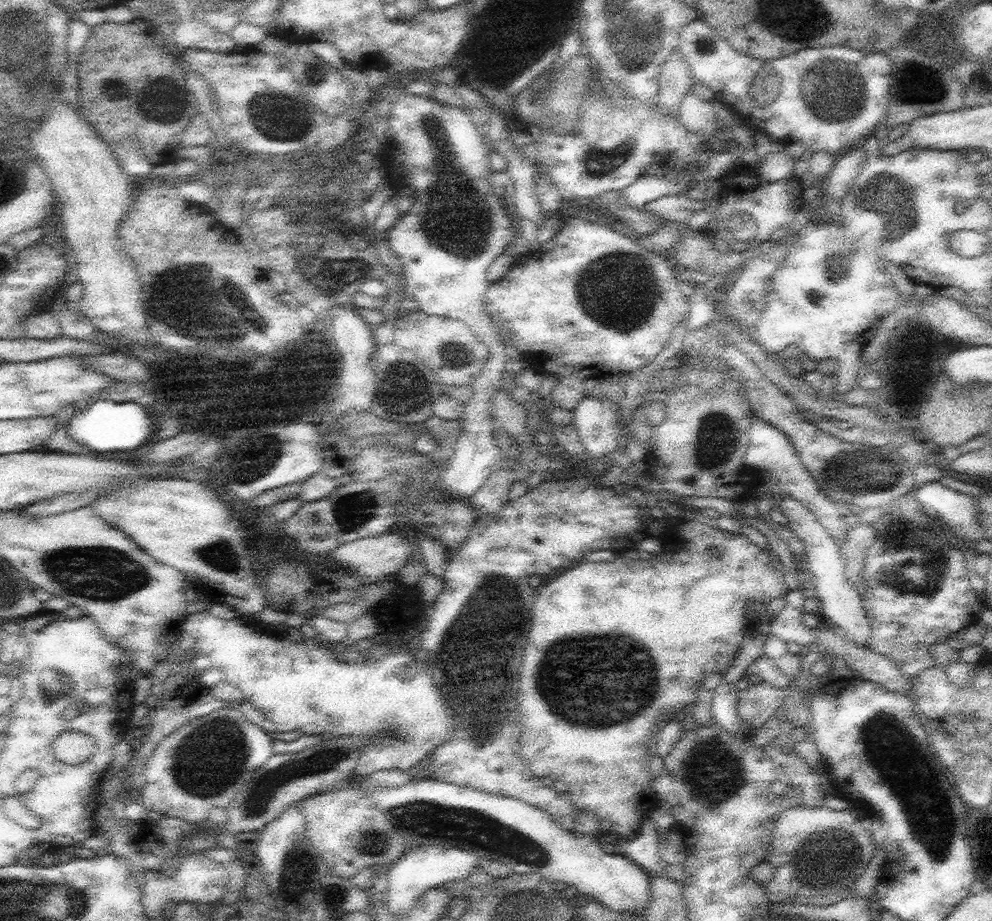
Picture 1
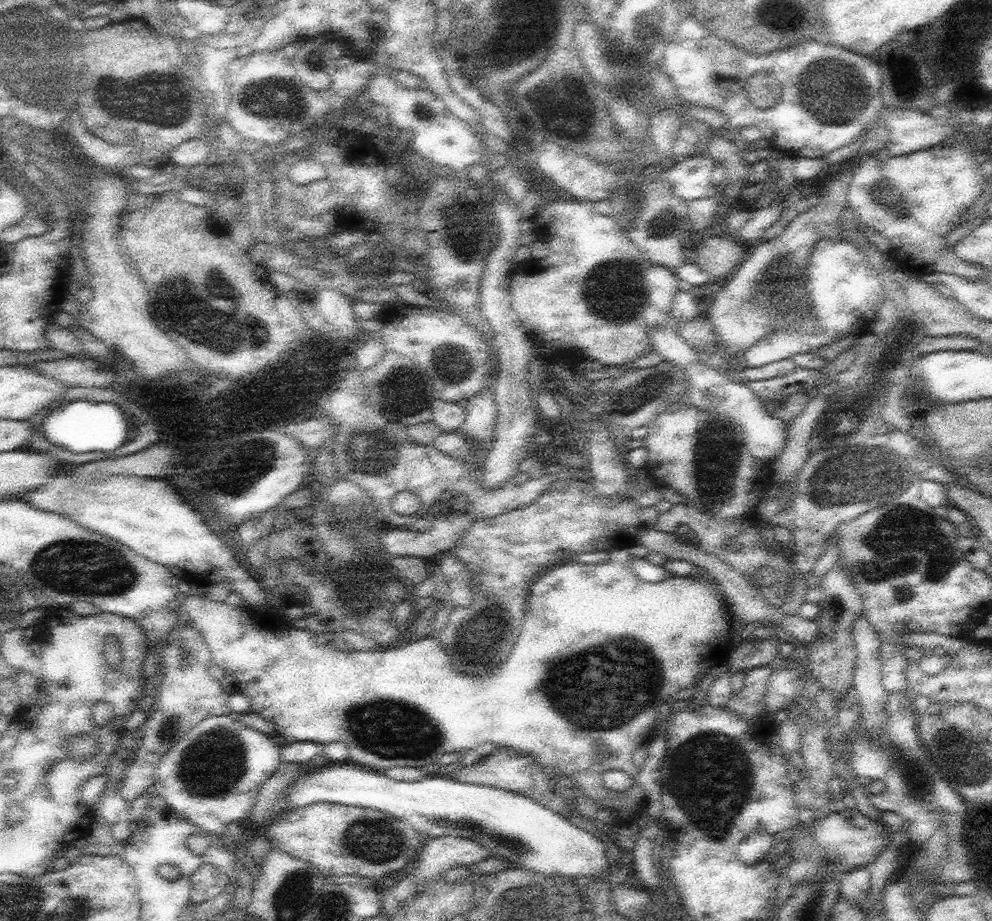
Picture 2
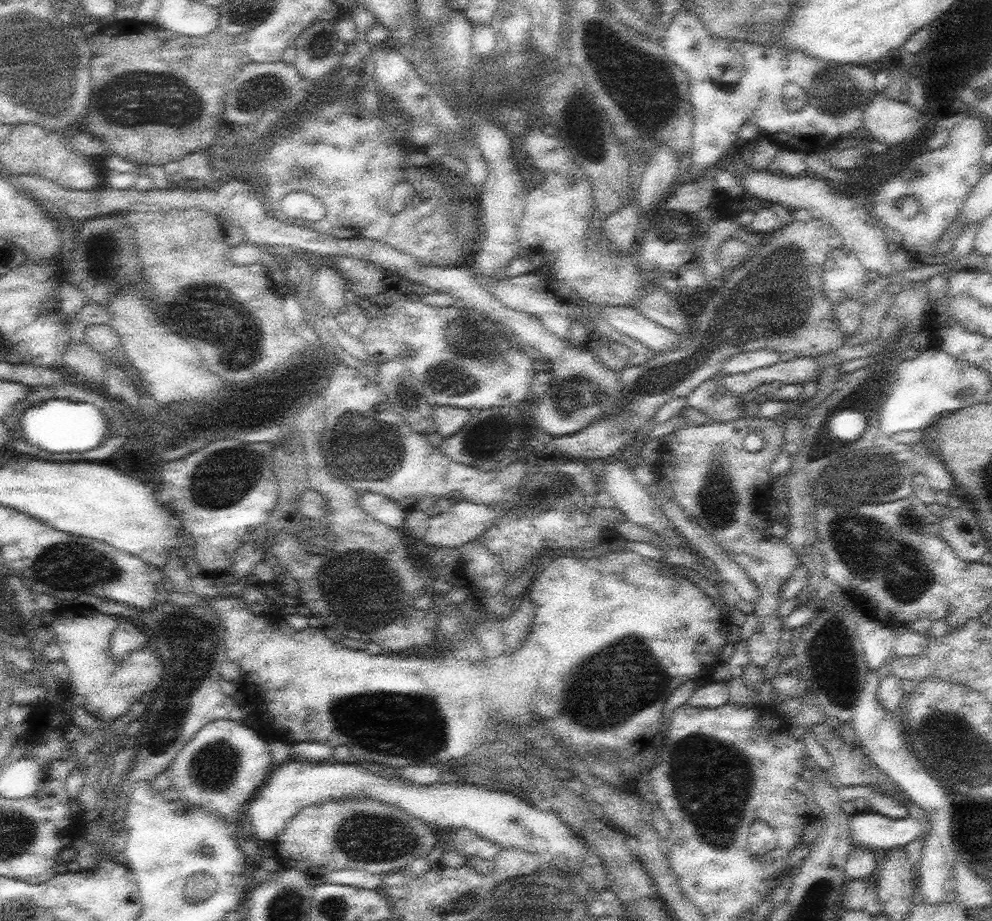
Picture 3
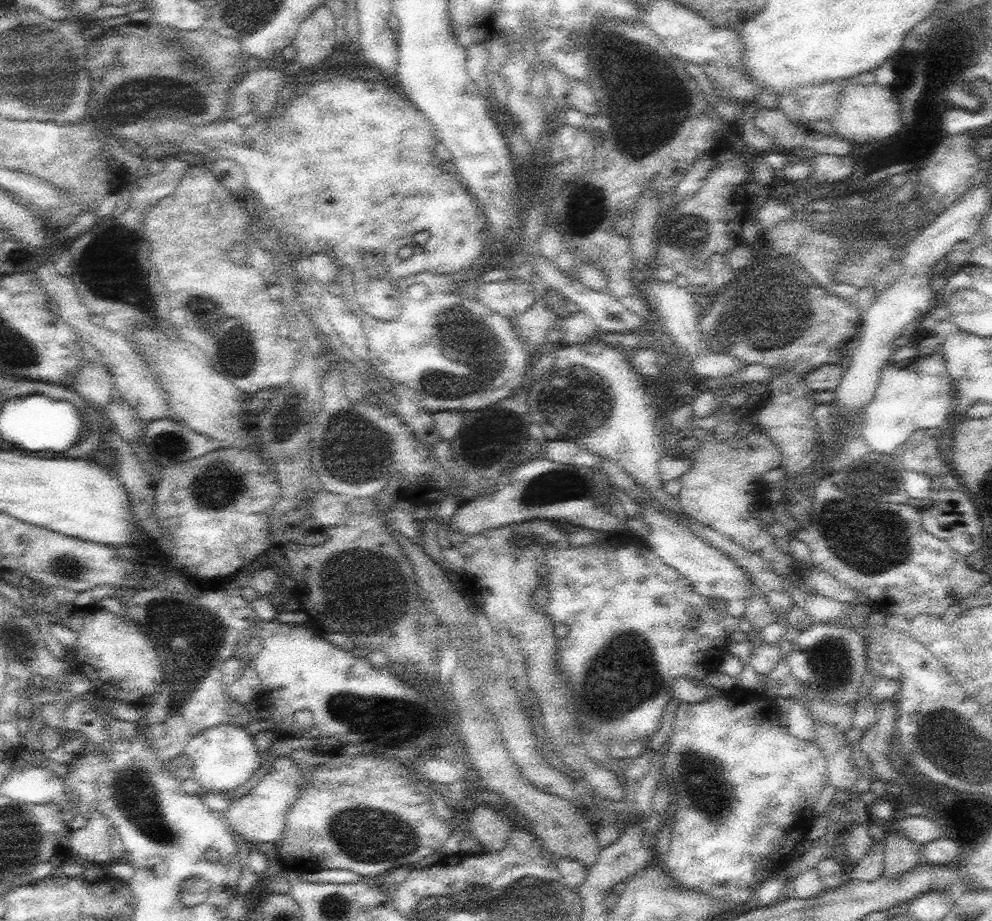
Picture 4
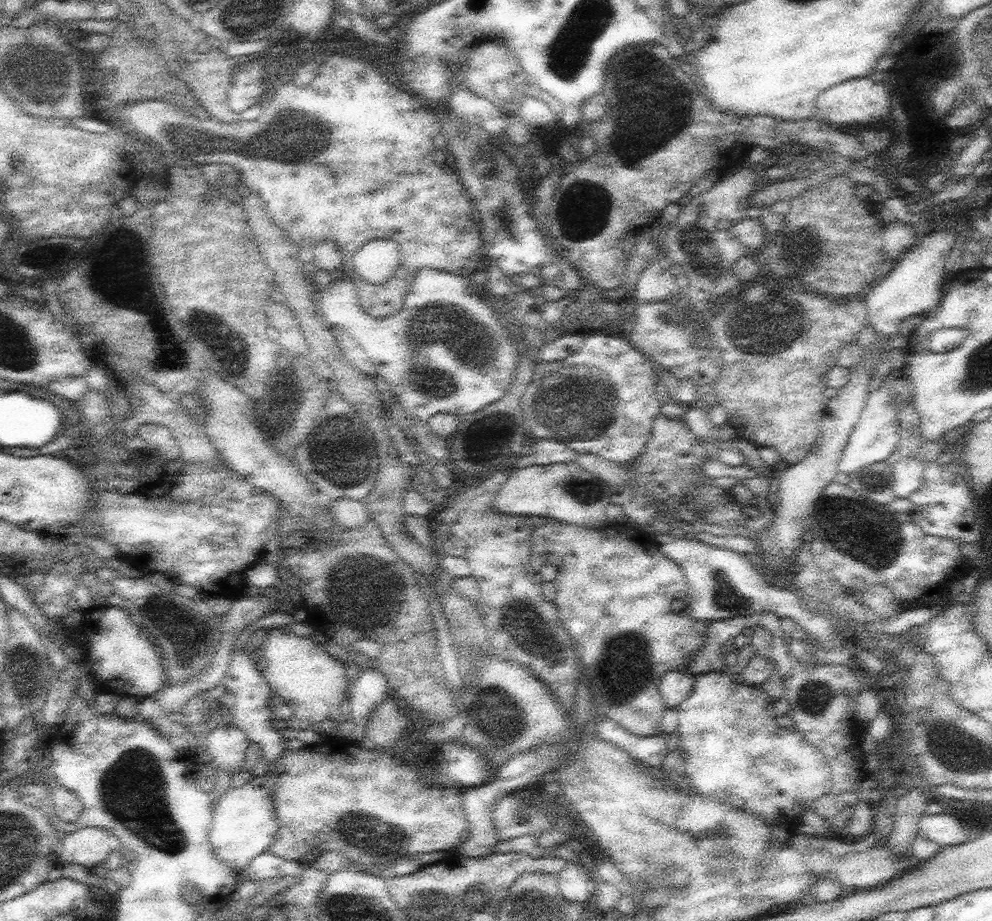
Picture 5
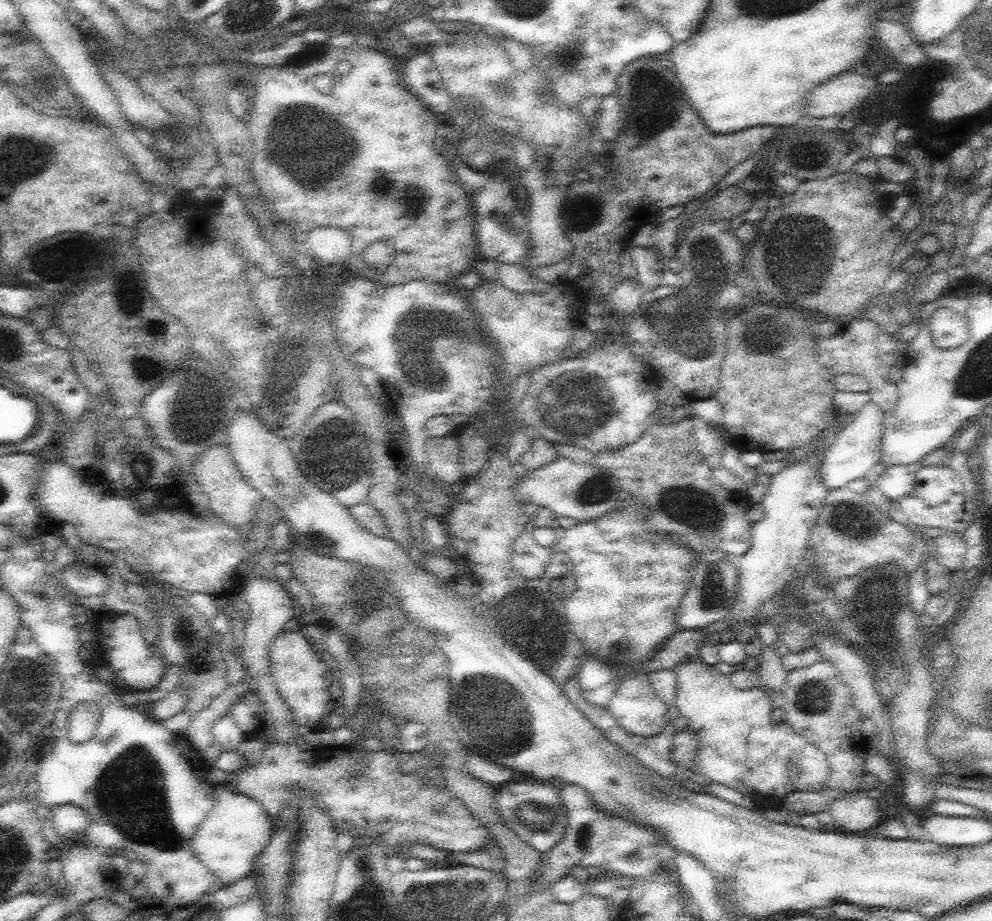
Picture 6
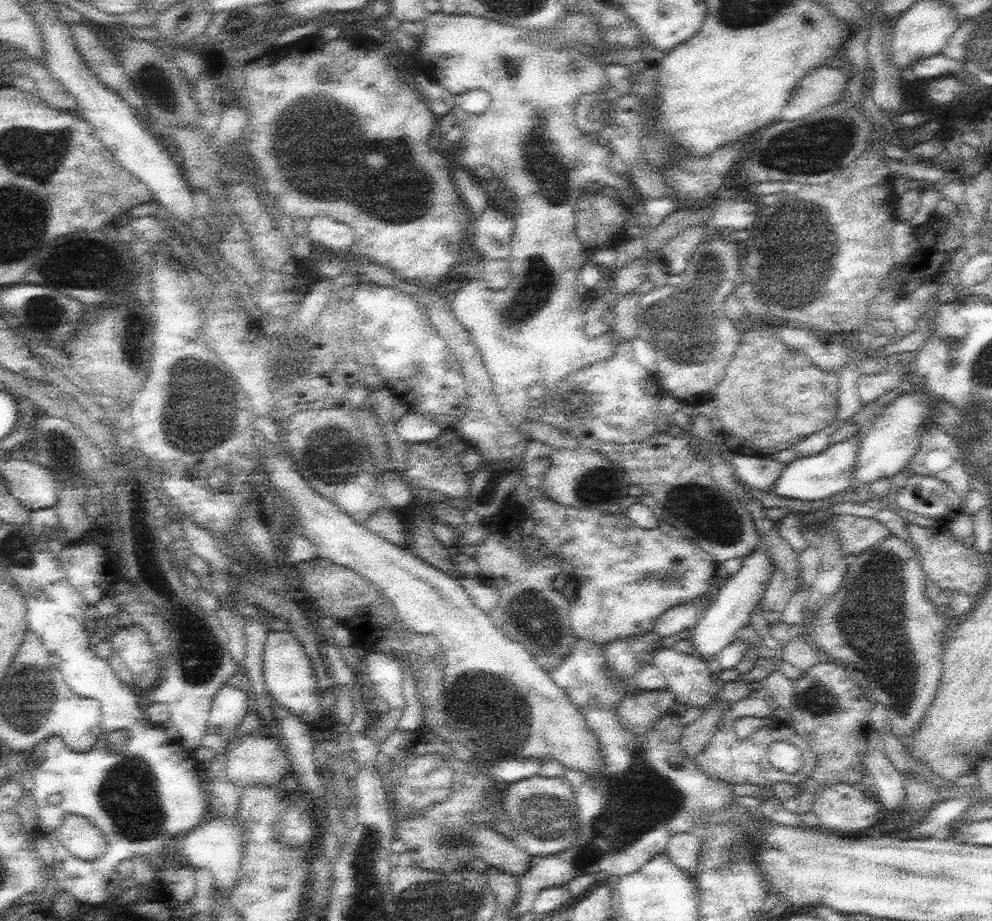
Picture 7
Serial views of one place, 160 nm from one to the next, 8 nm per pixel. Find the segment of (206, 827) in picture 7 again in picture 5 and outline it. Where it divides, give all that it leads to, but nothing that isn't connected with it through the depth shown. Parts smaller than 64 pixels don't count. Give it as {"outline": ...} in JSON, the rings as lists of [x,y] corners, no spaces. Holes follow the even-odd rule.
{"outline":[[[274,773],[266,774],[264,779],[255,779],[243,787],[230,787],[225,793],[216,797],[213,814],[213,827],[209,832],[209,843],[215,857],[224,861],[237,872],[247,867],[252,859],[267,851],[279,833],[276,807],[272,798]]]}

